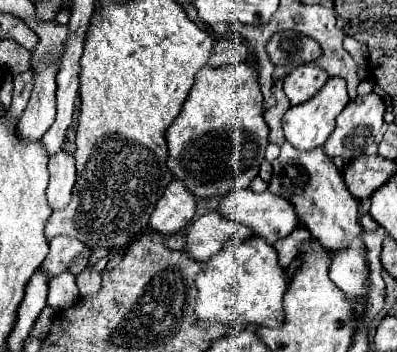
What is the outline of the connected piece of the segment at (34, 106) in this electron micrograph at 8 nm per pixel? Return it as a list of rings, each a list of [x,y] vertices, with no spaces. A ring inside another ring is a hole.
[[[43,63],[39,67],[33,67],[33,73],[35,73],[35,89],[17,123],[17,135],[27,141],[39,141],[55,121],[57,69],[49,63]]]

